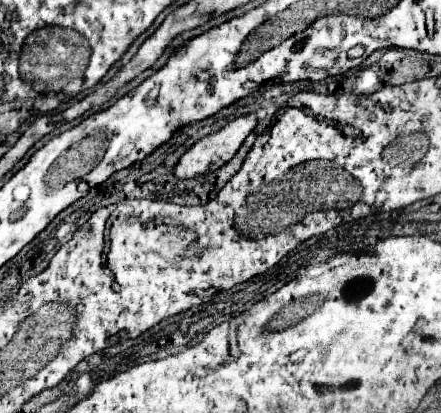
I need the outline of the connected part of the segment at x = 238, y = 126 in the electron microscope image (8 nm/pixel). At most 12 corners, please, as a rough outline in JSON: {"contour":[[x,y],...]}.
{"contour":[[236,118],[198,140],[176,164],[182,180],[218,170],[256,128]]}

